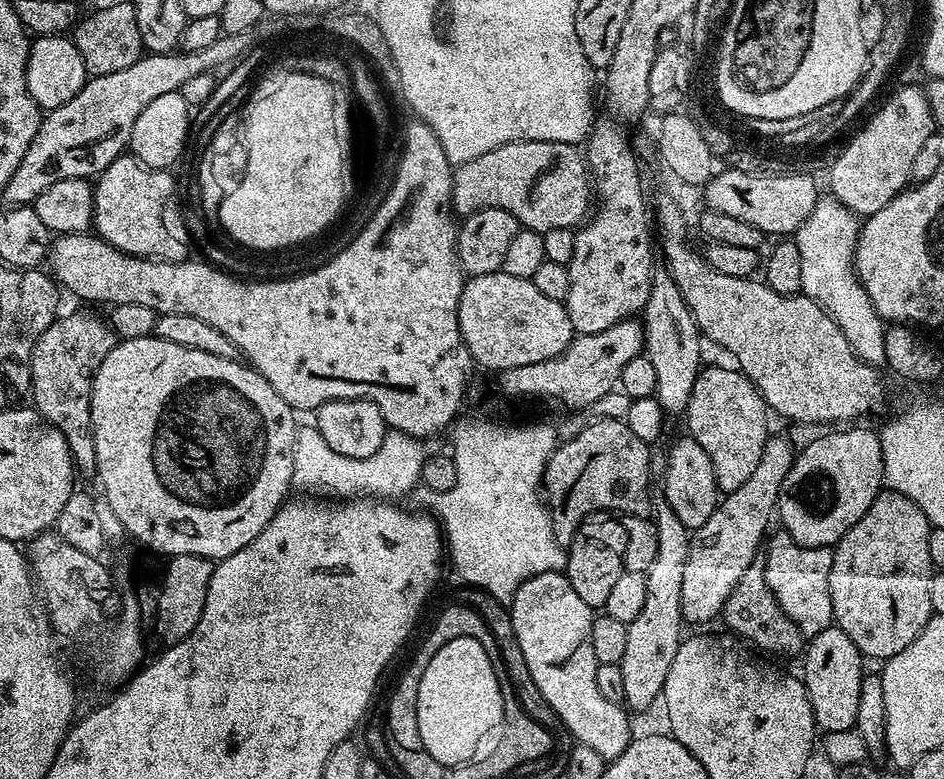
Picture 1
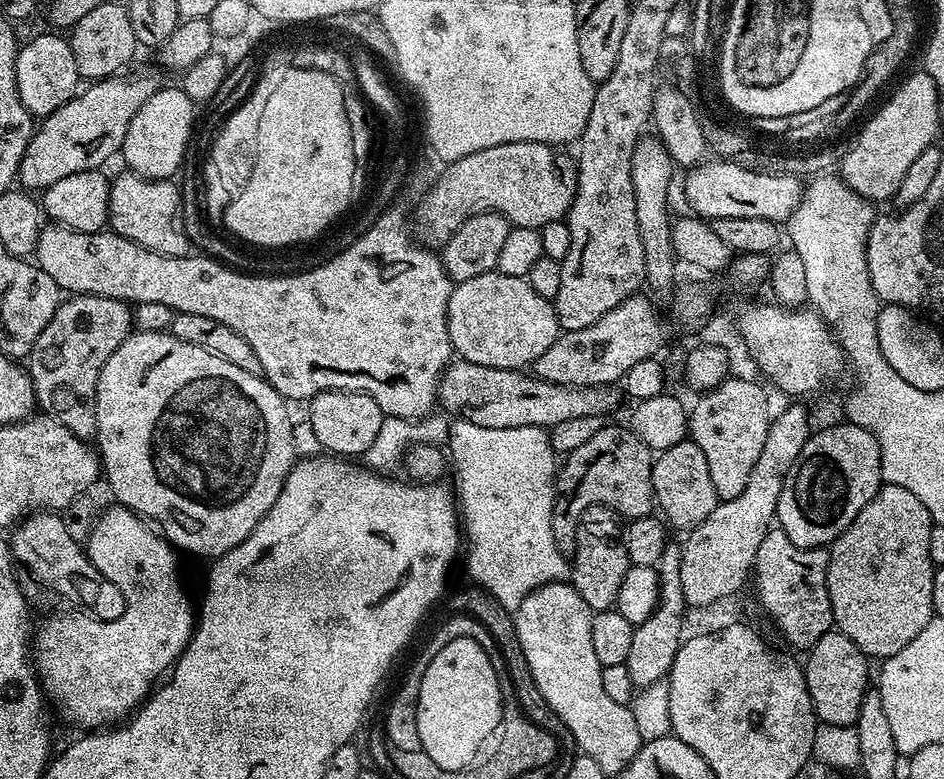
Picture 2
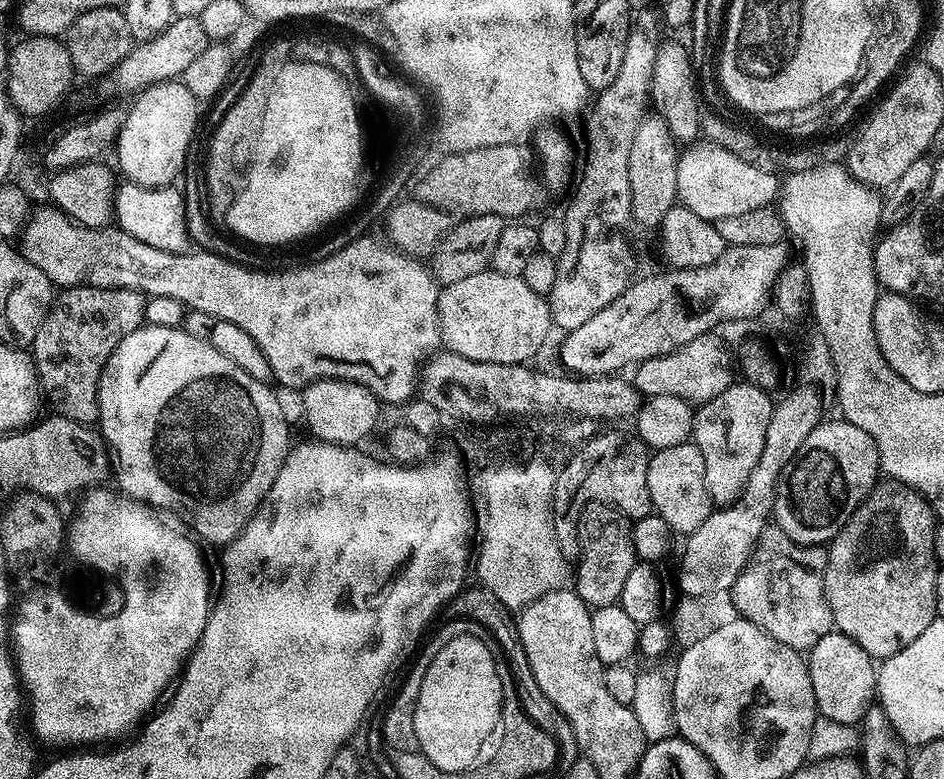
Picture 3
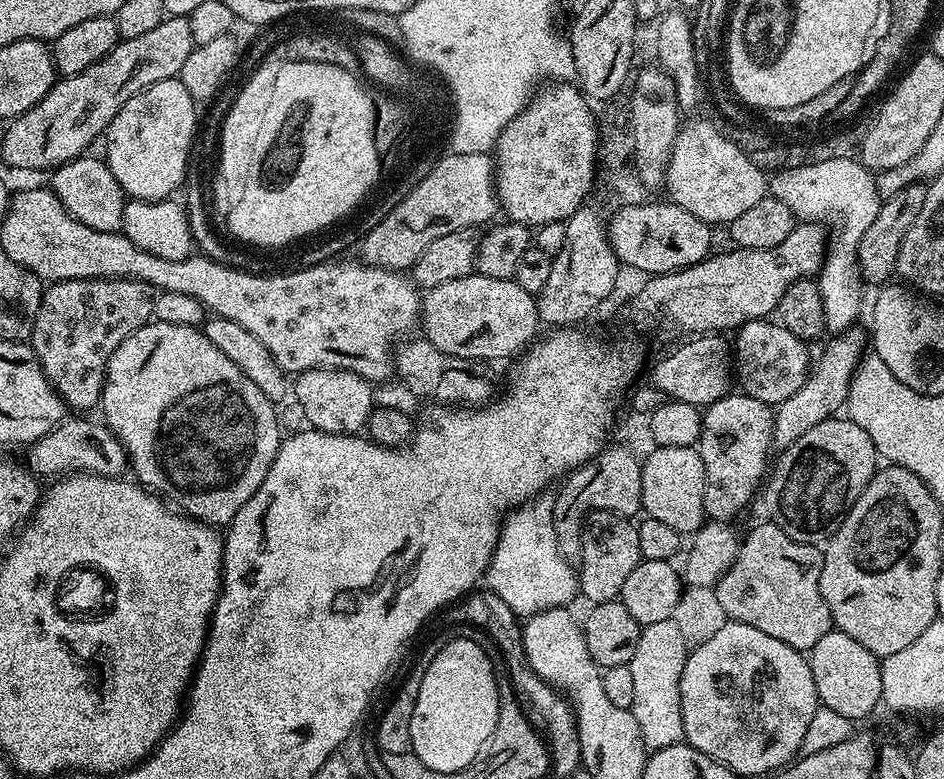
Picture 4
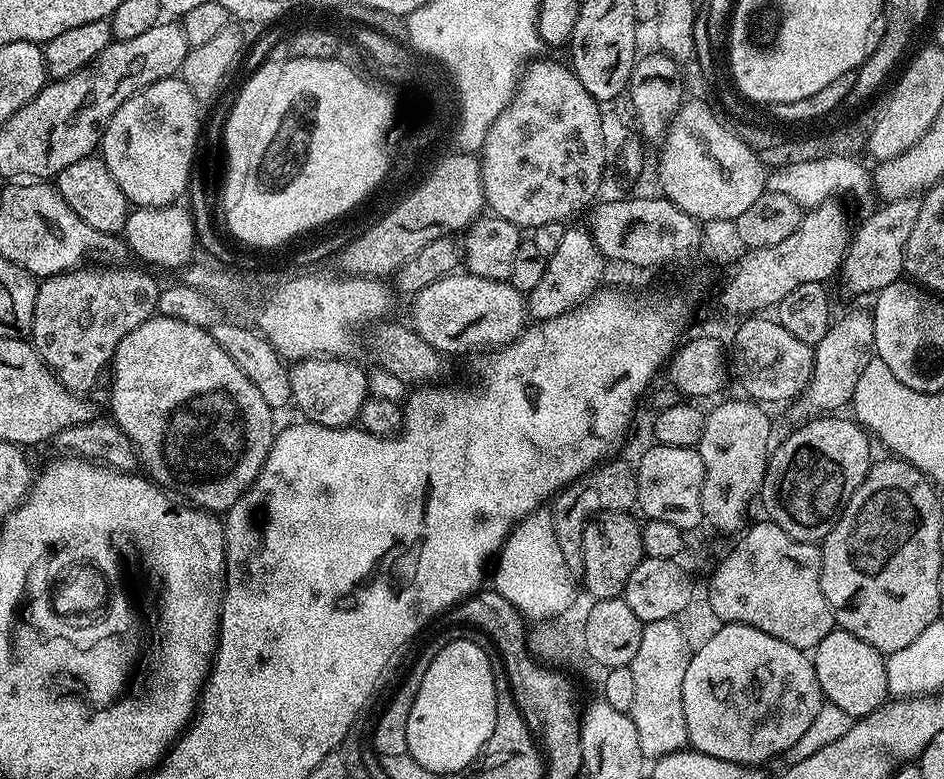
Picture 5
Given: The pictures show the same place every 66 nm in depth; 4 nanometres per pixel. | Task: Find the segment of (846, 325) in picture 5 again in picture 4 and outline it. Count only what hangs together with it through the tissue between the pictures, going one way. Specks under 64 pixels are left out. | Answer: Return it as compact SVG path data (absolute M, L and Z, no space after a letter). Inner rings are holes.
M860 326L845 328L843 332L835 333L832 341L824 348L820 357L815 357L804 384L786 402L782 402L775 409L772 418L772 447L776 450L789 448L806 430L814 430L818 422L831 420L837 415L836 412L848 403L848 391L854 370L859 366L860 360L866 354L870 344L869 333L864 333Z

